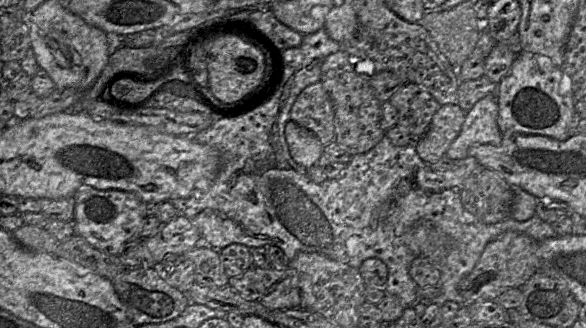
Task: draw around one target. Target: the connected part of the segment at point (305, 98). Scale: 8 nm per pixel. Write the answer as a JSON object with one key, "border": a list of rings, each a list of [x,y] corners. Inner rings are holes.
{"border":[[[320,81],[298,95],[290,110],[290,120],[314,132],[323,146],[335,140],[333,104]]]}

